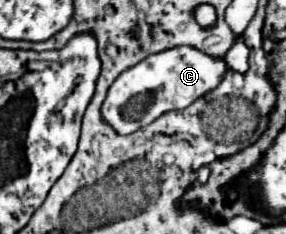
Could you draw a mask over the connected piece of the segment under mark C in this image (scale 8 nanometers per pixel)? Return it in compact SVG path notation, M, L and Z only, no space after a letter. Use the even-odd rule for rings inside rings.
M171 48L151 54L125 70L113 82L103 102L101 114L119 134L131 134L151 124L165 112L187 108L197 98L219 86L225 72L227 64L223 58L213 58L197 48Z

